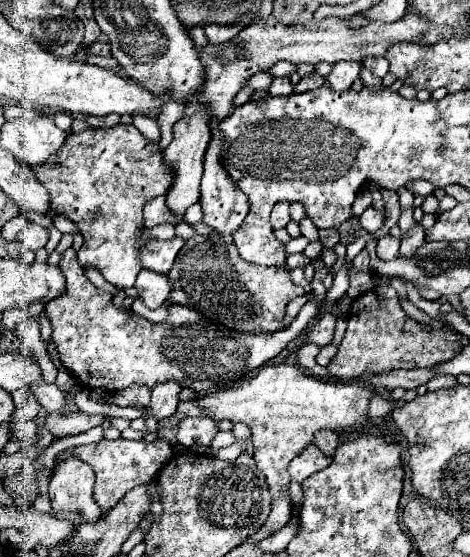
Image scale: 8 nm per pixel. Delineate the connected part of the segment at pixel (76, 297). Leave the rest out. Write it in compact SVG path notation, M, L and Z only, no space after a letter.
M76 250L64 252L60 270L66 278L66 290L56 300L50 300L46 314L52 322L52 338L60 352L62 364L88 388L106 388L118 392L130 384L146 384L154 388L158 382L174 378L182 386L200 394L214 386L236 382L244 374L264 366L278 356L290 340L306 330L310 318L314 318L316 304L326 296L326 288L320 280L312 280L314 298L302 306L294 322L274 334L246 334L226 328L210 328L210 320L202 318L192 308L170 304L168 318L154 324L134 314L132 310L118 308L112 302L112 294L96 288L84 276L84 268L76 260Z

